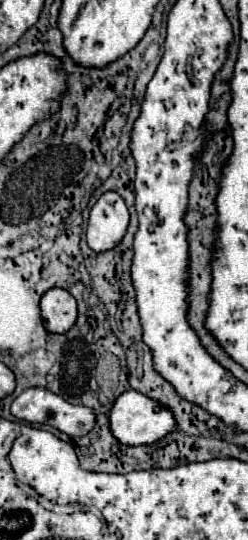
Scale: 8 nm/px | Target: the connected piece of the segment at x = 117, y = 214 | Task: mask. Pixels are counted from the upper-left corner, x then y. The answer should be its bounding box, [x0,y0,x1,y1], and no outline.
[87,191,129,253]

